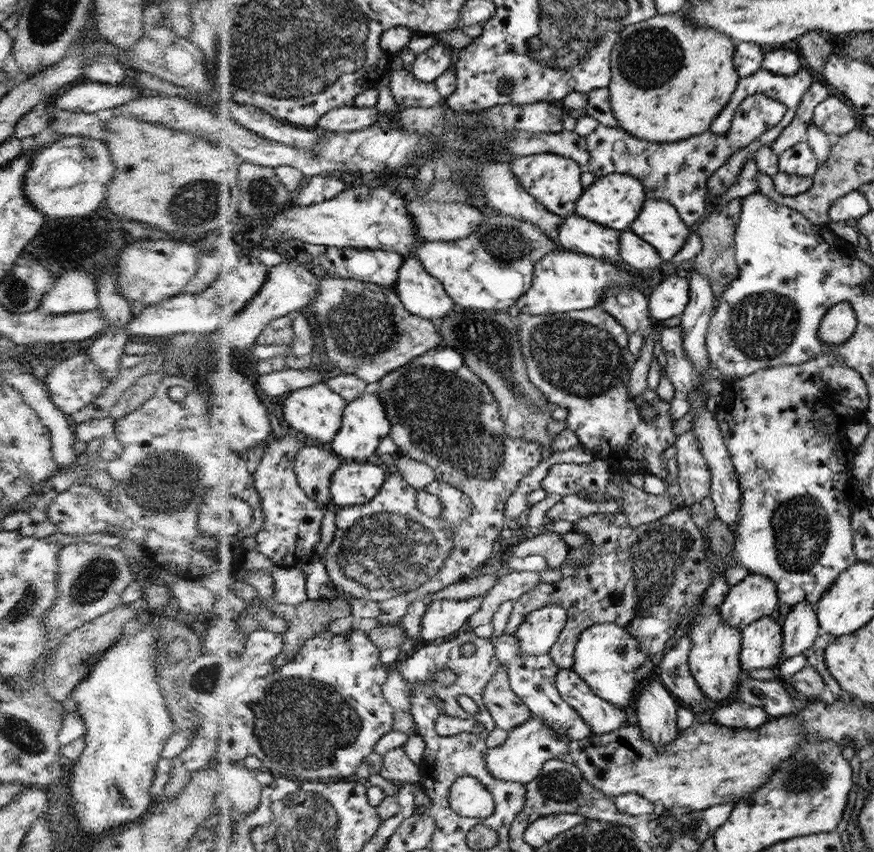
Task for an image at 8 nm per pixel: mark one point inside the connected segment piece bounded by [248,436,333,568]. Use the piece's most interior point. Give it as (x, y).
(293, 529)

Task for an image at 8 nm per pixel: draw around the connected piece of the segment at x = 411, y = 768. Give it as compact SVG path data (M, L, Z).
M406 746L397 748L384 755L384 764L380 774L399 783L407 781L419 783L422 780L421 764L412 762L412 758L406 752Z

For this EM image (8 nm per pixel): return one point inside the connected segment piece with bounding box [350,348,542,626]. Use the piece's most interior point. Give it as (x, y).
(443, 414)

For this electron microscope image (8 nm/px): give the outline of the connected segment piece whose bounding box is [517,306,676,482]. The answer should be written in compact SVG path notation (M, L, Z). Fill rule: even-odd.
M600 306L594 308L587 308L583 311L570 311L570 312L561 312L551 315L532 315L526 313L520 313L520 318L517 319L517 324L519 326L519 336L520 336L520 345L523 348L524 363L527 364L527 376L531 380L531 384L535 385L536 388L540 390L540 393L545 397L545 401L549 403L552 407L561 407L564 408L567 412L567 428L572 430L579 439L581 445L593 449L595 458L602 459L608 466L612 467L615 474L622 473L640 473L648 475L656 475L660 477L662 481L666 482L668 479L668 464L664 460L663 451L675 445L676 438L674 438L674 432L672 432L672 417L669 416L670 404L666 403L659 398L657 394L654 394L654 409L656 408L656 420L652 422L647 422L646 419L641 416L641 410L638 408L636 402L640 402L642 398L638 400L632 399L630 396L630 388L628 388L628 383L630 383L630 371L631 368L635 365L636 358L630 352L628 348L628 338L629 333L623 325L619 323L614 316L603 309Z

